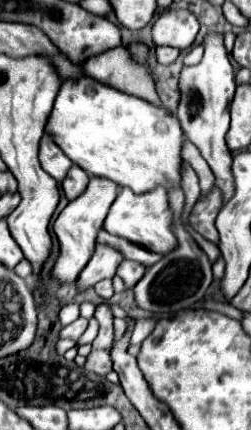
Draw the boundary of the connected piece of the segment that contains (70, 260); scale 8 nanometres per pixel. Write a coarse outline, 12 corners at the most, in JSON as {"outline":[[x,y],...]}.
{"outline":[[93,176],[53,224],[53,278],[75,282],[119,184]]}

